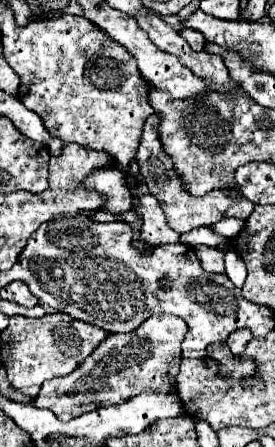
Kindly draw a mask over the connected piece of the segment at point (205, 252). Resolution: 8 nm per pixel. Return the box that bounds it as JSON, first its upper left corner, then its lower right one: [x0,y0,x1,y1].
[196,246,224,274]

